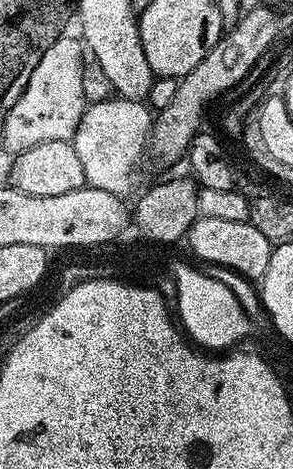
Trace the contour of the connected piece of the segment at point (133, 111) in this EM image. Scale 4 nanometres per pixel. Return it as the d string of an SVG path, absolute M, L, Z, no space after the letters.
M112 96L104 102L93 102L81 116L73 145L84 168L86 185L96 186L120 196L131 190L131 173L139 162L143 150L148 149L151 136L152 111L143 107L142 101L134 98Z

